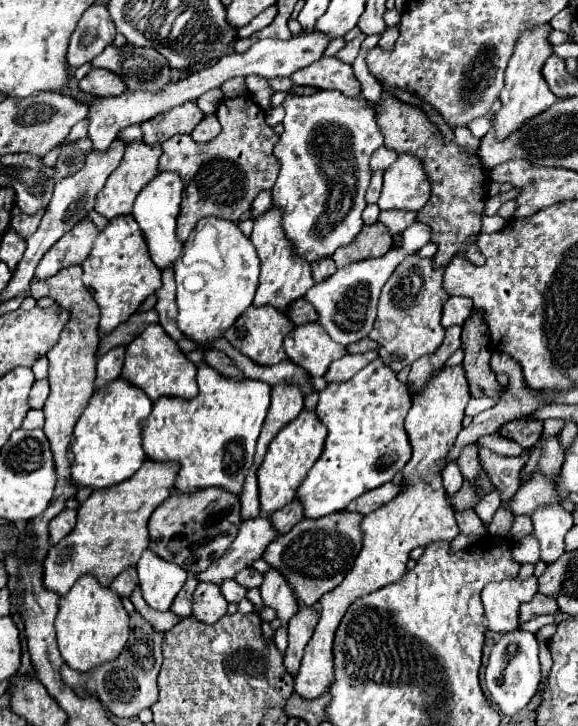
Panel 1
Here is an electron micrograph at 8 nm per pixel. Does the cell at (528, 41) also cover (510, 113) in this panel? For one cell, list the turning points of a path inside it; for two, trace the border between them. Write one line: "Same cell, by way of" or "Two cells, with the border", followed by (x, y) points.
Same cell, by way of (524, 66)

